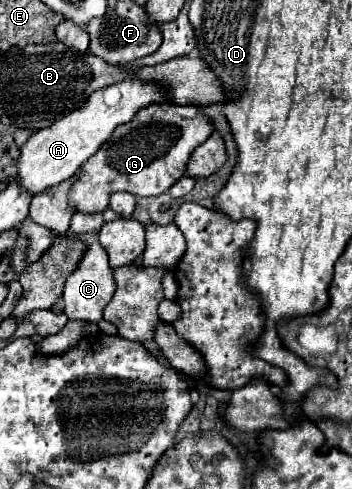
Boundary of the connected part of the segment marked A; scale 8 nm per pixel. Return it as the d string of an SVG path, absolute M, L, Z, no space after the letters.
M127 79L109 87L103 87L89 95L89 99L63 119L55 121L51 127L33 133L25 145L21 145L21 155L17 159L17 181L19 185L31 193L43 193L53 185L75 175L75 171L109 139L117 125L127 123L133 115L151 103L165 101L165 91L155 83L145 83L139 79Z

